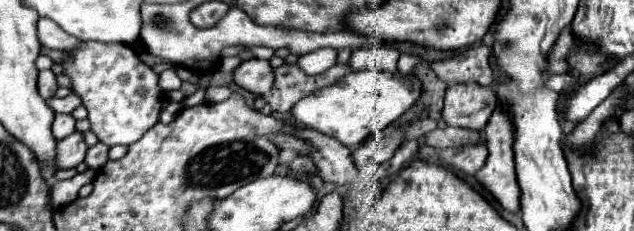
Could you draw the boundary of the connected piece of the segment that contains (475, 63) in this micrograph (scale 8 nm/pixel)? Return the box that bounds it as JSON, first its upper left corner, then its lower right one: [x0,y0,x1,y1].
[430,44,494,86]

